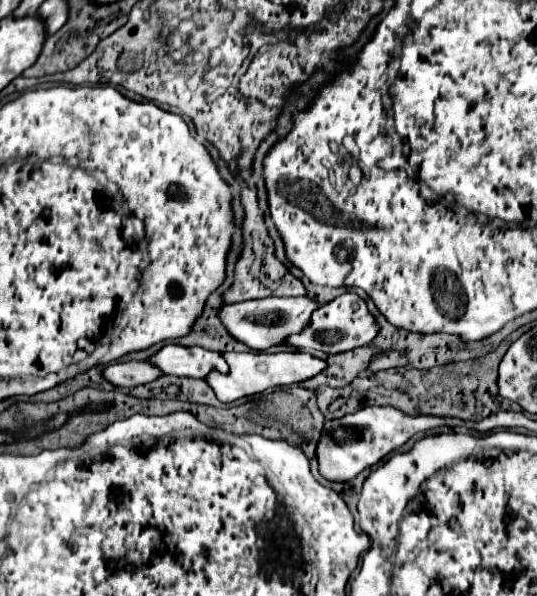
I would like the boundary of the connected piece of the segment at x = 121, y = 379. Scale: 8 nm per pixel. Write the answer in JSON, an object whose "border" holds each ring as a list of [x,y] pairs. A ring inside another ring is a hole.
{"border":[[[128,361],[128,363],[114,363],[104,367],[102,377],[118,387],[136,387],[140,383],[150,383],[158,379],[160,371],[148,361]]]}

